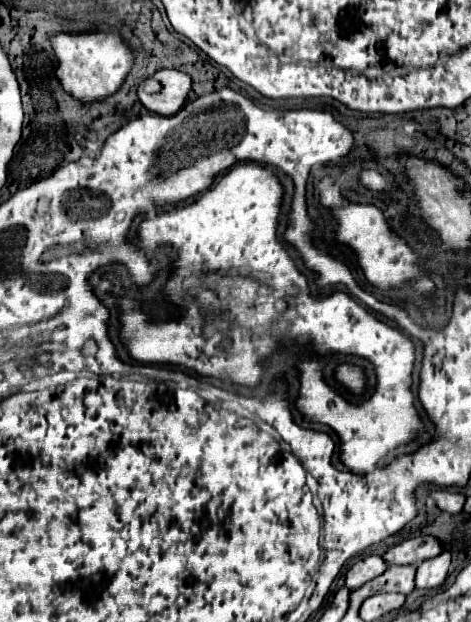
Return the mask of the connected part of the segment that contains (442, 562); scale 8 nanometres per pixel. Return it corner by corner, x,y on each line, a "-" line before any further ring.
443,551
441,555
437,555
433,559
423,561
417,567
417,573
415,573
415,585
417,585
417,589
439,587
445,581
447,573
449,573
449,563
451,563
451,555
447,551

